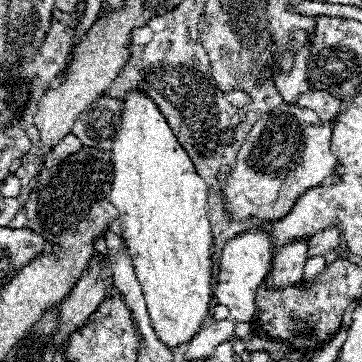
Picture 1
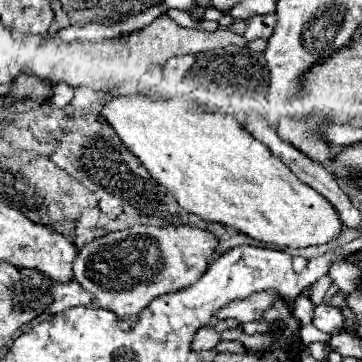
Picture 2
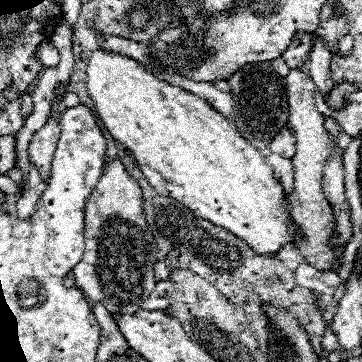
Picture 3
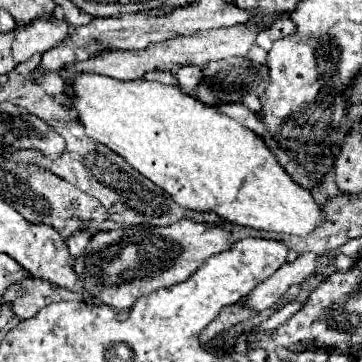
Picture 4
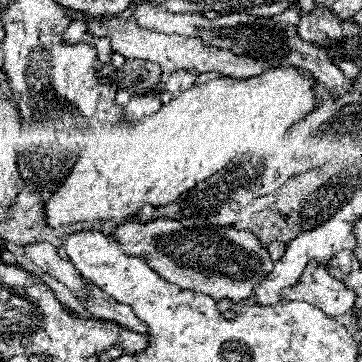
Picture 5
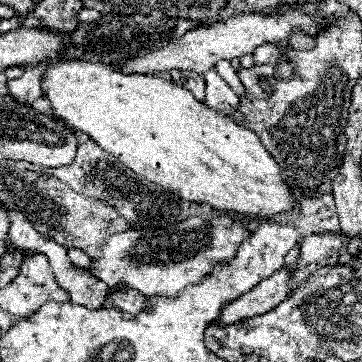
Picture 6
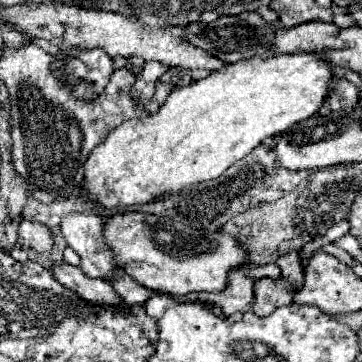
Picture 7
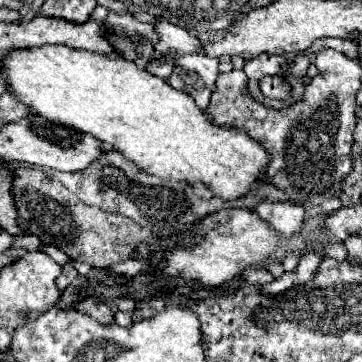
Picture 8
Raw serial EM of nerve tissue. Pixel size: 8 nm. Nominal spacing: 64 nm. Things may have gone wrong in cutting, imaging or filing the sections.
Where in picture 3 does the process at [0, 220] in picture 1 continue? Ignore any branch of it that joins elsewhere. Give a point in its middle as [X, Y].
[300, 46]

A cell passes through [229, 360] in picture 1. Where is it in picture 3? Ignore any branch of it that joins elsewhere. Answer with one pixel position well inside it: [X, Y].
[48, 56]

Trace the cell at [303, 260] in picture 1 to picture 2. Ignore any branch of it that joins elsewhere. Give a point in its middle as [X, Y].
[252, 309]

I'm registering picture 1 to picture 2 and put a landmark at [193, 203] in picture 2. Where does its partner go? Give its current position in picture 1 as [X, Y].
[197, 192]

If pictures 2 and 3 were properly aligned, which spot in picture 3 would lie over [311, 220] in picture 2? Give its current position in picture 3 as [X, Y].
[108, 75]

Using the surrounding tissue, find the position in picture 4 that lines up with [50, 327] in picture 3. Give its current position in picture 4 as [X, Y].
[81, 349]

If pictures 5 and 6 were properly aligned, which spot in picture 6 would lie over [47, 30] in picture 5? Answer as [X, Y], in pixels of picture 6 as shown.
[321, 29]

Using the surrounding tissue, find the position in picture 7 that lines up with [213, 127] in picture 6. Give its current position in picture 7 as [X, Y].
[148, 127]

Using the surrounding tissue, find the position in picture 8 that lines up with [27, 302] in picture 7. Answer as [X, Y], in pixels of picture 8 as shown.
[334, 302]

